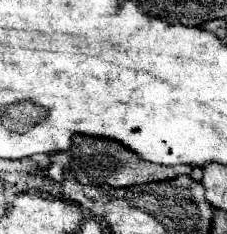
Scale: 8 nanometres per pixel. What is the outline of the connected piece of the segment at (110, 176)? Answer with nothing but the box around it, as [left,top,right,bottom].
[47,136,193,188]

